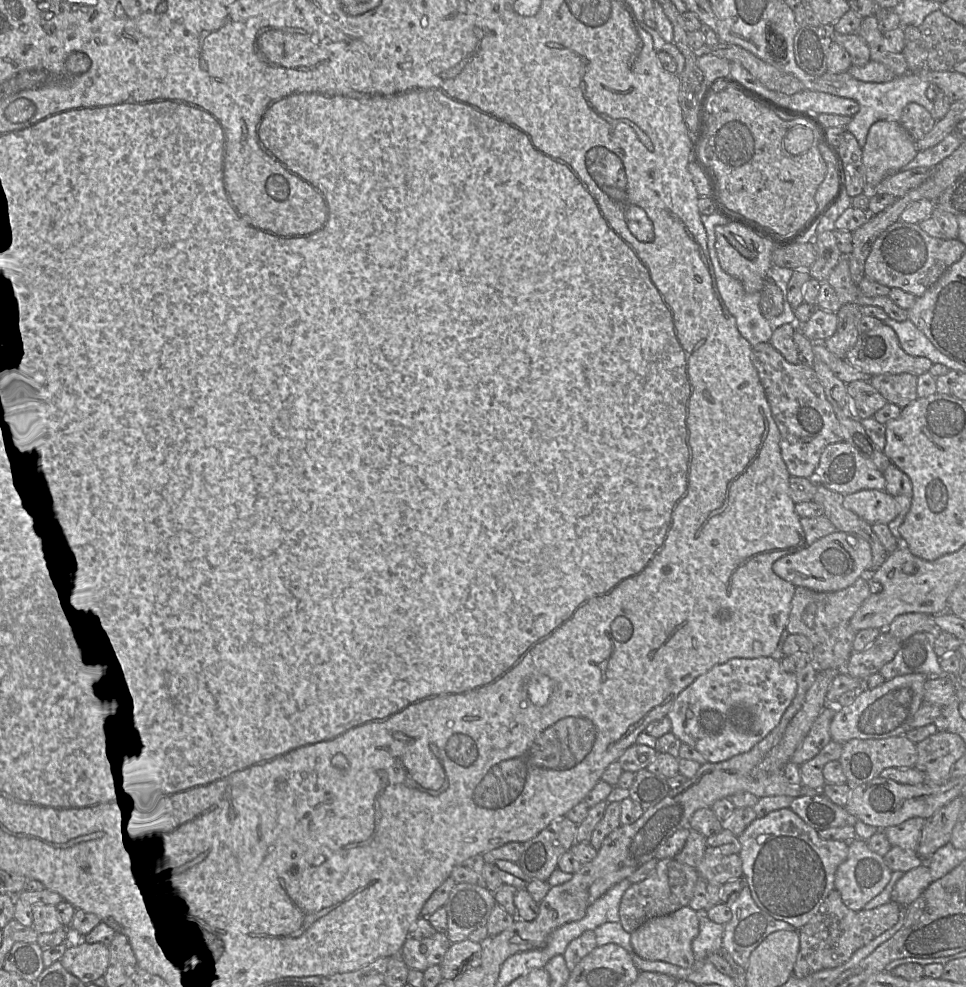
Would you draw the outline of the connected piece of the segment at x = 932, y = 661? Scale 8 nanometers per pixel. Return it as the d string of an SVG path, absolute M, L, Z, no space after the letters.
M918 632L902 642L895 657L879 671L885 680L905 674L920 673L927 677L946 676L940 664L940 657L933 646L937 632Z

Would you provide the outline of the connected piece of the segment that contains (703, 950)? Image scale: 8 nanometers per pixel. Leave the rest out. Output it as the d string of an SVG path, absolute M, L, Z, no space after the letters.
M697 911L699 919L699 933L692 942L695 961L706 961L708 956L719 953L722 949L724 925L710 920L705 911Z

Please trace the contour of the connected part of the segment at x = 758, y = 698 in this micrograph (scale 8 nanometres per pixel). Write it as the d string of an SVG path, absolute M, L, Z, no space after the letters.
M759 657L759 658L733 658L725 663L718 664L710 669L707 673L699 676L693 683L685 688L675 699L667 717L671 721L671 732L682 742L690 745L699 751L708 762L718 763L730 759L733 756L742 754L752 749L758 742L765 738L781 721L787 708L792 703L797 691L797 680L795 674L786 672L780 661L772 657Z

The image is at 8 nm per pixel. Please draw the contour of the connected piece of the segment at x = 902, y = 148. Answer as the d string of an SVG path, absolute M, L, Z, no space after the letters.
M880 120L872 124L862 147L866 191L872 193L883 179L915 158L915 141L899 122Z

